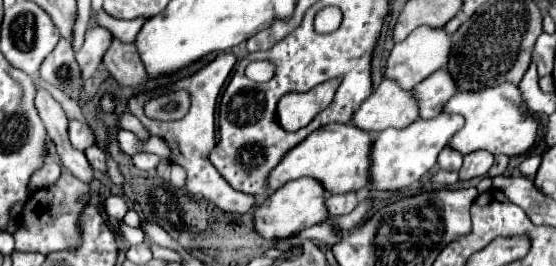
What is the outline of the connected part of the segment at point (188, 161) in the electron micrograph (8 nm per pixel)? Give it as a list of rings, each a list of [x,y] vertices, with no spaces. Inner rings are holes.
[[[233,52],[219,54],[213,62],[209,62],[205,68],[201,68],[197,74],[193,74],[189,78],[183,78],[183,80],[179,80],[179,82],[175,82],[172,85],[174,90],[187,90],[189,96],[191,96],[191,108],[189,108],[189,112],[181,120],[175,120],[175,122],[157,122],[157,120],[147,118],[145,112],[143,112],[145,103],[153,95],[166,92],[168,87],[133,96],[129,100],[129,110],[131,110],[131,114],[135,114],[143,122],[143,126],[153,136],[159,136],[159,138],[163,138],[169,144],[169,148],[171,148],[171,160],[177,162],[177,164],[181,164],[187,170],[187,184],[185,184],[185,188],[191,194],[199,194],[199,196],[211,200],[221,210],[243,214],[243,212],[247,212],[249,208],[255,206],[255,198],[249,196],[249,194],[243,194],[243,192],[233,190],[227,184],[227,180],[217,172],[217,168],[209,160],[209,154],[215,148],[215,104],[217,104],[217,96],[219,96],[219,90],[221,90],[221,86],[225,84],[227,76],[229,76],[229,72],[233,70],[235,62],[237,62],[237,58],[235,58]]]

